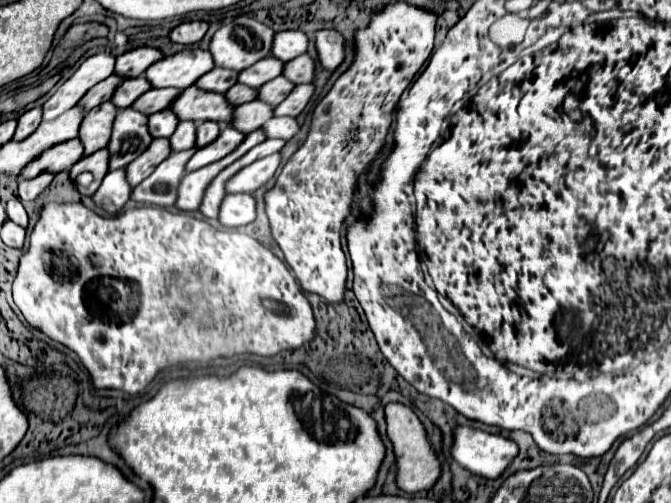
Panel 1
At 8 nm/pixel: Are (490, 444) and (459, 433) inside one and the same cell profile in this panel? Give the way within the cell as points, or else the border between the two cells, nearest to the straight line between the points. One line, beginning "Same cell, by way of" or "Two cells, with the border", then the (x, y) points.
Same cell, by way of (482, 449)

